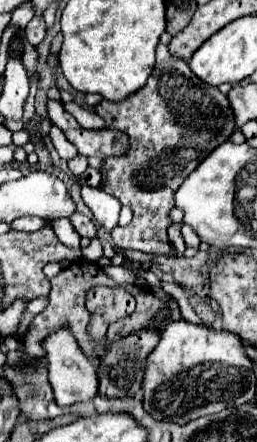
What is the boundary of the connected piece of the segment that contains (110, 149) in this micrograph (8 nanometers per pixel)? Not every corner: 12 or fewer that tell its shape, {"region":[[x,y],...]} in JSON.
{"region":[[61,101],[47,115],[85,157],[127,155],[129,139],[117,129],[83,129]]}

